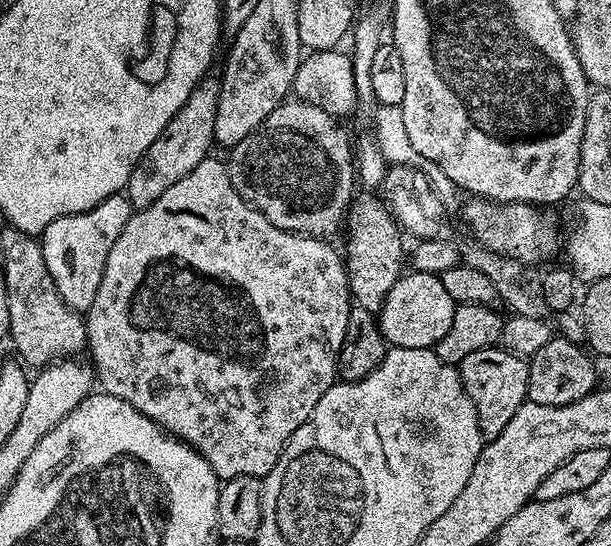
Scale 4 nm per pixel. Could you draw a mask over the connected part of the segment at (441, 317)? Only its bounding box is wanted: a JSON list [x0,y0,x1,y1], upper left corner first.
[378,271,457,348]

